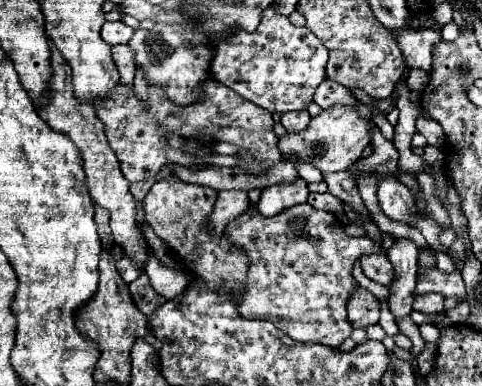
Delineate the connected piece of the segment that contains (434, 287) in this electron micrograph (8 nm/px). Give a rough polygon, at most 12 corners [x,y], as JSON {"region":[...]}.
{"region":[[439,268],[417,270],[413,294],[439,292],[465,298],[459,270]]}

